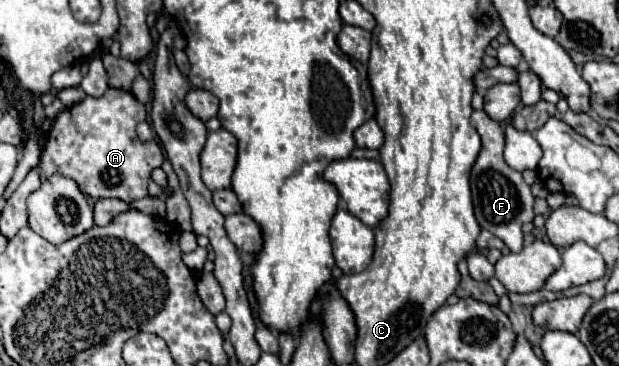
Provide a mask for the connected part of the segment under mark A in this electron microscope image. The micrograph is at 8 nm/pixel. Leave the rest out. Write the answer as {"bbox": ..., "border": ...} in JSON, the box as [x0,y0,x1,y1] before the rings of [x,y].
{"bbox":[39,88,163,202],"border":[[[109,88],[101,98],[91,98],[87,96],[85,100],[81,100],[77,104],[77,108],[67,108],[63,110],[55,122],[53,128],[47,136],[45,142],[45,150],[41,156],[41,164],[39,164],[39,172],[41,178],[49,178],[53,174],[63,174],[73,178],[79,186],[83,194],[89,194],[93,200],[99,198],[119,198],[123,202],[131,202],[131,200],[139,200],[147,196],[147,180],[153,172],[153,168],[163,164],[163,152],[159,148],[157,142],[149,142],[143,144],[137,138],[137,124],[143,122],[147,116],[145,106],[127,90],[121,88]]]}

